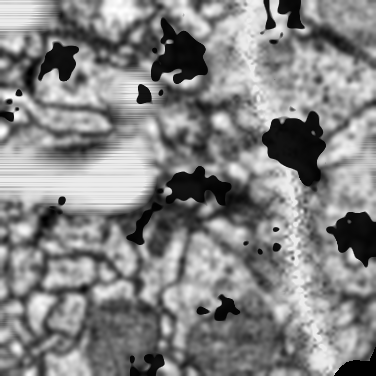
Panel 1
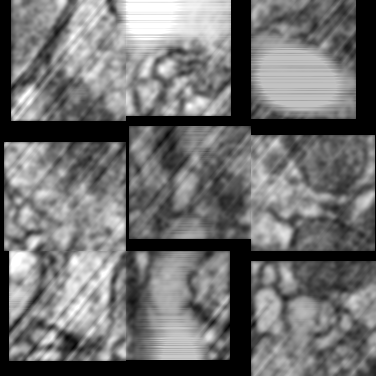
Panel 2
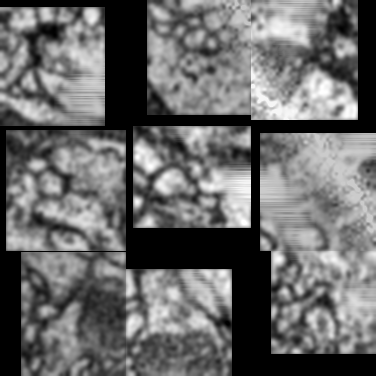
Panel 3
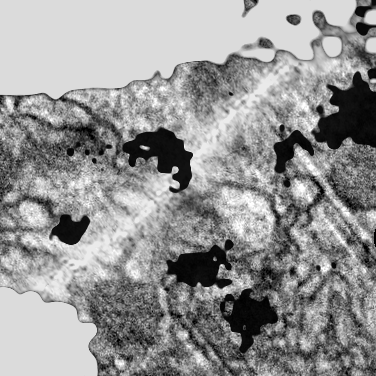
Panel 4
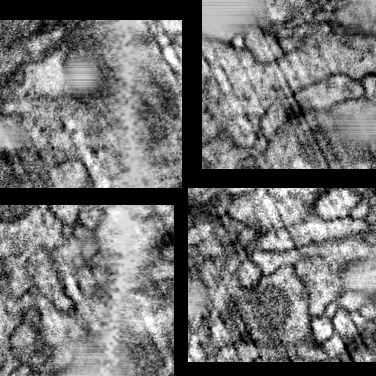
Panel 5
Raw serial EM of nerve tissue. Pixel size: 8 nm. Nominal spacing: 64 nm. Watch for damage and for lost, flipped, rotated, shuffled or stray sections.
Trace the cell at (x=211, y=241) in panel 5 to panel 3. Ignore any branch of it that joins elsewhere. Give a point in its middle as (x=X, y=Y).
(x=180, y=356)

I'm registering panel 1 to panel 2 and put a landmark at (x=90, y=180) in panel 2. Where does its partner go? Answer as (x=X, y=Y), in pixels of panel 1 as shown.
(x=223, y=99)

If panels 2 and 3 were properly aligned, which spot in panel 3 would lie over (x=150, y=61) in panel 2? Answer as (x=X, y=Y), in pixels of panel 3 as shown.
(x=323, y=224)

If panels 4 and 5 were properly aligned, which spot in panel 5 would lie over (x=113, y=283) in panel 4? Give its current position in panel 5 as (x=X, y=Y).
(x=267, y=287)

